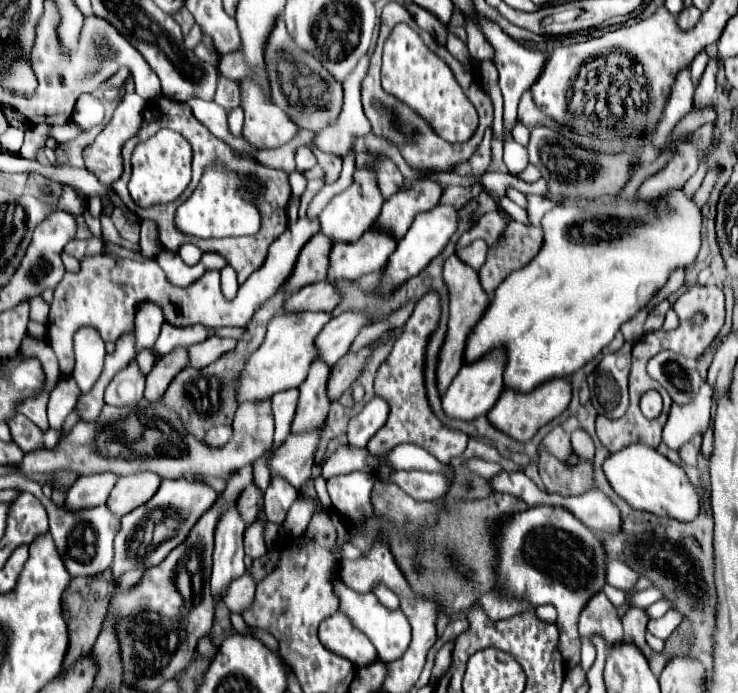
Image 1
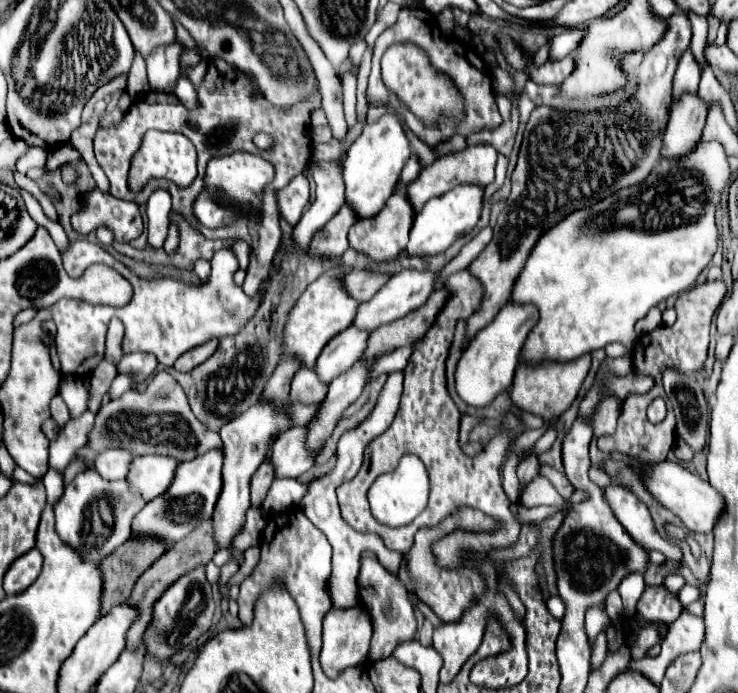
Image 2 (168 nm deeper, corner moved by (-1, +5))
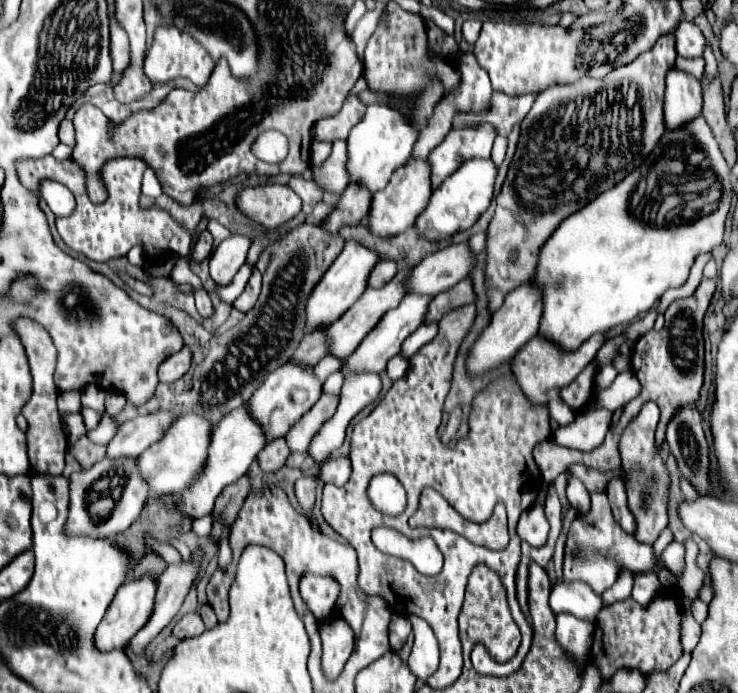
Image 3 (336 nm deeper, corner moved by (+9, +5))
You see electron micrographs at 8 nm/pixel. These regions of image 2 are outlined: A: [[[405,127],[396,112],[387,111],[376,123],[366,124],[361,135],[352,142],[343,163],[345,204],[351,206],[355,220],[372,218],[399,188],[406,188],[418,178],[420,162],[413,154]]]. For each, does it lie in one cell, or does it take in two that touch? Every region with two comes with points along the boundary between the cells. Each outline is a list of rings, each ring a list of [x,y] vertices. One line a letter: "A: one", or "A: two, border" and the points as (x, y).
A: two, border (413, 155), (404, 163), (396, 181), (395, 189)

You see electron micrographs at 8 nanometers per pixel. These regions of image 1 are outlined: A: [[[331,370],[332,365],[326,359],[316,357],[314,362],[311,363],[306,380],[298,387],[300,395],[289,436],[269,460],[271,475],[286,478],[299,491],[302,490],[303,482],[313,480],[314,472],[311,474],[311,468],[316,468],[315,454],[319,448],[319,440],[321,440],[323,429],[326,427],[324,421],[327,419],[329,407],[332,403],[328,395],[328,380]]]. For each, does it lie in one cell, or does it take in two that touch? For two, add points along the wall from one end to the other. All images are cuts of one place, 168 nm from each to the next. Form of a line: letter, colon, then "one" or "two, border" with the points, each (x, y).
A: two, border (323, 424), (306, 430), (290, 433)

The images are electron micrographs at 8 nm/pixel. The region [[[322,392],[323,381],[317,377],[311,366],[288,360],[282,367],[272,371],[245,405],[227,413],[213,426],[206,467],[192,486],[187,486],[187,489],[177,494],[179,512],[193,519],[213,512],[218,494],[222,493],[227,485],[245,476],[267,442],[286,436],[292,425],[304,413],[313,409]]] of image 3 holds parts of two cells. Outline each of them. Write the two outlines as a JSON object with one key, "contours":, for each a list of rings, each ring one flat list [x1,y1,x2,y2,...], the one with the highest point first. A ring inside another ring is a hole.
{"contours":[[[288,360,279,369,275,369,266,377,262,385,250,397,245,406,254,416,263,429,266,430,267,442,278,437,286,436,292,425,313,409,313,405,318,402,323,390,323,381,317,377,311,366,303,366,294,360]],[[245,405,237,407,231,413,227,413,222,420,213,426,211,442,207,453,207,464,192,486,177,494,179,497,178,508,183,516,198,519,213,512,218,494,222,493,227,485,234,483,238,478,245,476,252,462,257,459,264,447,266,447,266,430]]]}

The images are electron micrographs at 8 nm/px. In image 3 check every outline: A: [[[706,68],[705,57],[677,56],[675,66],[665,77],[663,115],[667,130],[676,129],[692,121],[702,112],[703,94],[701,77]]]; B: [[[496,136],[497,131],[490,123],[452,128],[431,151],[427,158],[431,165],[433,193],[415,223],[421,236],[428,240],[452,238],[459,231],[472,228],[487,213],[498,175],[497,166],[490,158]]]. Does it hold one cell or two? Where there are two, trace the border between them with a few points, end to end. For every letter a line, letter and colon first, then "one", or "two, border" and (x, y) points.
A: two, border (675, 66), (693, 74), (700, 80)
B: two, border (489, 158), (475, 157), (466, 160), (433, 189)

